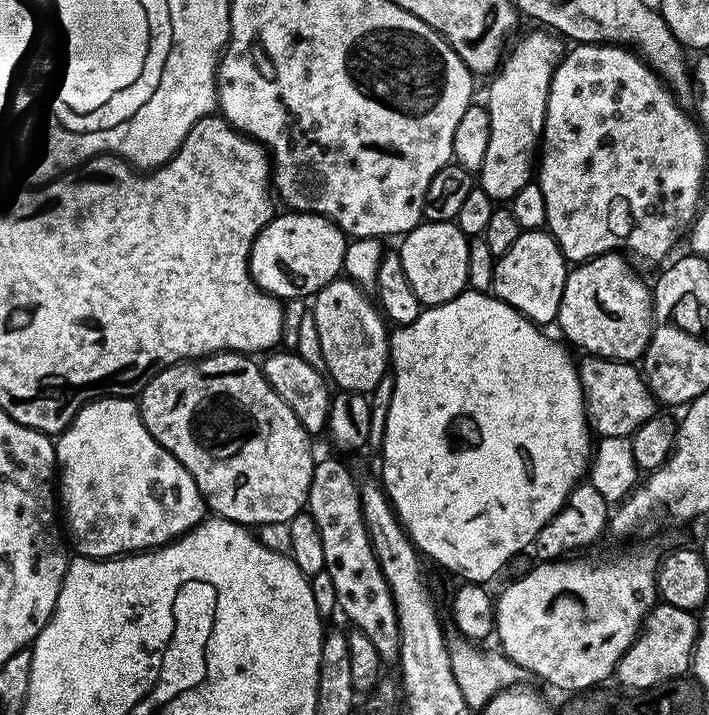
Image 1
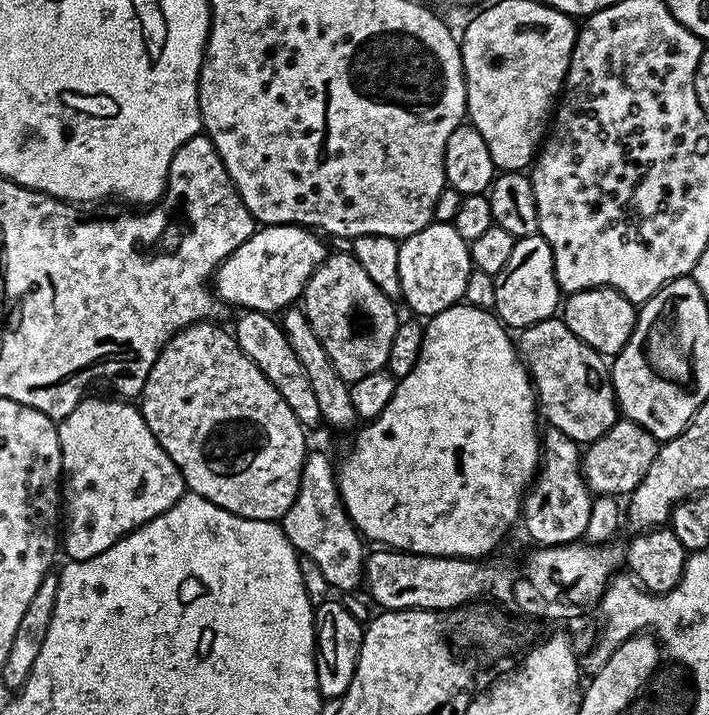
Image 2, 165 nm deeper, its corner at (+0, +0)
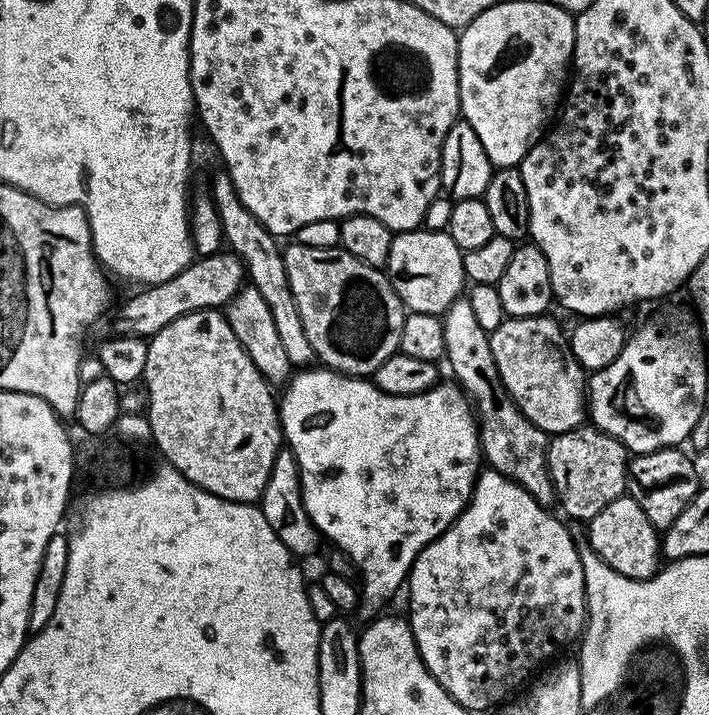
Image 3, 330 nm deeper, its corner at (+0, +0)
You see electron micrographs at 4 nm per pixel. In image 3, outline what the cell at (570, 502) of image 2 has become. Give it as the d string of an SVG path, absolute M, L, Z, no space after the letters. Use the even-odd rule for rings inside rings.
M466 298L455 300L442 313L446 330L446 364L452 367L455 383L461 392L468 397L476 417L476 426L480 430L480 450L485 465L498 470L503 476L509 476L522 490L545 506L557 503L556 491L548 469L549 433L544 432L510 398L502 386L498 366L494 366L494 354L490 350L490 335L482 330L477 322L474 309Z

